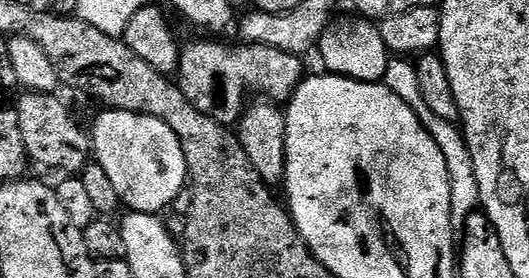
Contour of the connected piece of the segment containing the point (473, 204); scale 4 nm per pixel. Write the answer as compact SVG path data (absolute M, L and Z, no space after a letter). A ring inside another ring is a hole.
M408 59L389 60L386 67L383 86L385 89L394 91L402 103L406 103L414 111L416 119L422 123L426 131L430 131L430 139L438 143L442 155L446 158L446 171L450 171L450 211L452 212L453 226L460 227L460 224L471 215L472 212L481 208L480 188L478 187L478 175L474 175L474 159L470 159L468 144L463 132L453 122L442 119L435 111L430 111L429 105L422 100L422 91L418 87L418 75L415 64Z

